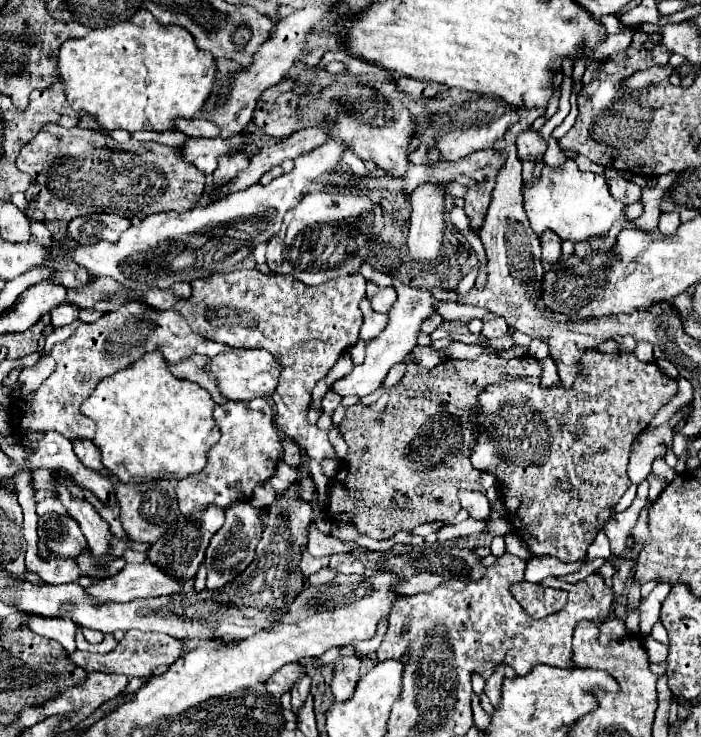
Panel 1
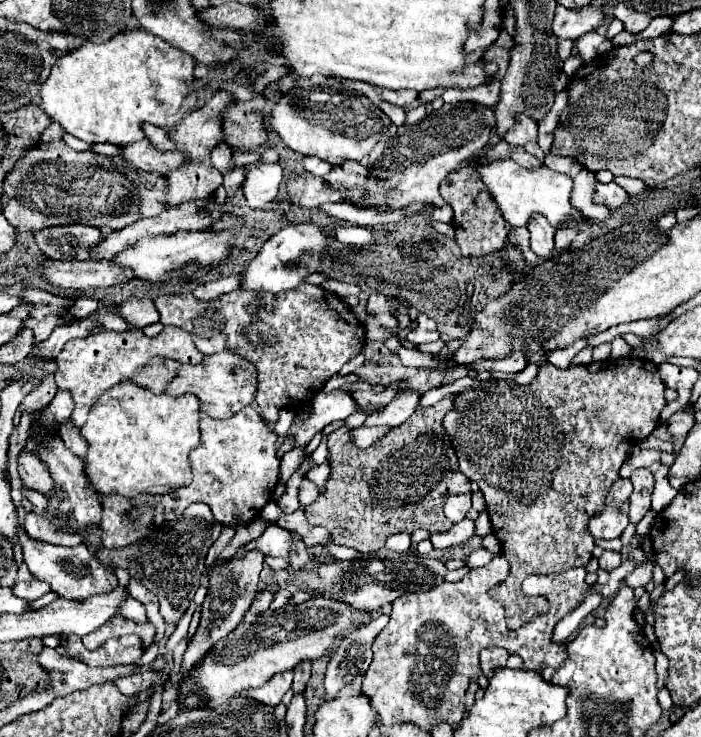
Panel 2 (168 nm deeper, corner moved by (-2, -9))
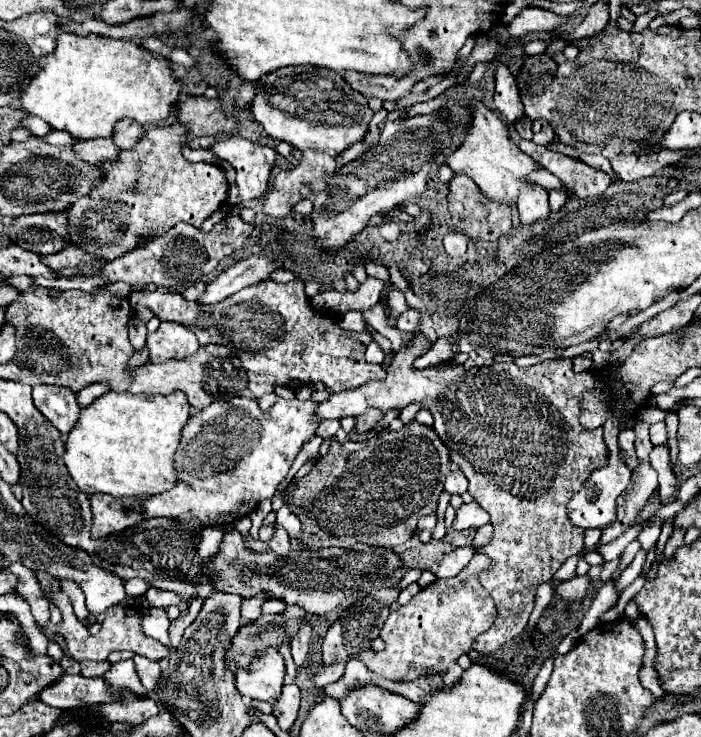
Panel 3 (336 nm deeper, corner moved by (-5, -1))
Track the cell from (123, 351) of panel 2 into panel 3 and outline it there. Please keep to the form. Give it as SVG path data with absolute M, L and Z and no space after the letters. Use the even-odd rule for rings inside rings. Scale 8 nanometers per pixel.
M161 322L159 330L147 336L147 348L151 352L151 362L159 364L191 356L199 348L199 342L189 328L175 322Z

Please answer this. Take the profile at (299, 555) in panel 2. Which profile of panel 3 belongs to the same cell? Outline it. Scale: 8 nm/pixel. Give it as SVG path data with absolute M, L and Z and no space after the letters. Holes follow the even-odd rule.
M275 526L275 534L273 534L273 538L269 540L269 548L273 550L273 552L277 552L277 554L289 554L289 550L291 550L291 538L289 538L289 534L285 532L285 528L283 526Z

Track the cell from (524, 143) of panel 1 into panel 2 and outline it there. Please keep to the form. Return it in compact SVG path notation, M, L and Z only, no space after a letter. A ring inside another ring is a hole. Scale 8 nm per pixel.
M518 116L520 124L516 124L510 134L506 134L506 142L514 148L522 148L528 142L538 140L538 124L534 120L526 120L526 116Z

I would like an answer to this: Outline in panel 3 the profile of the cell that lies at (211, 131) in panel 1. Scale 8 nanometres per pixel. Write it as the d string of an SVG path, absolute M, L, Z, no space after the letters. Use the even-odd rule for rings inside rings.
M121 120L115 124L111 140L119 150L129 150L133 148L133 144L137 144L137 140L141 140L143 136L143 128L133 122L133 120Z

